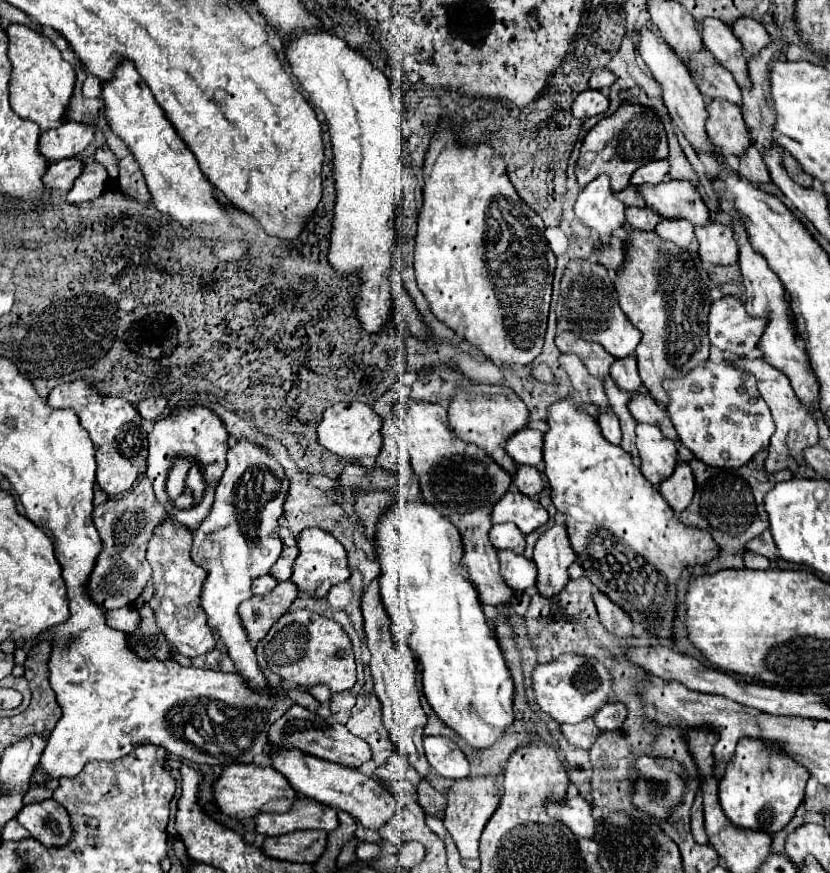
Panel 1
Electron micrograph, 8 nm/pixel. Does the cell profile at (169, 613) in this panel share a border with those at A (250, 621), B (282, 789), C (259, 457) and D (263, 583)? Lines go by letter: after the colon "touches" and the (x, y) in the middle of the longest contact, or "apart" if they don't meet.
A: apart
B: apart
C: touches (202, 586)
D: apart

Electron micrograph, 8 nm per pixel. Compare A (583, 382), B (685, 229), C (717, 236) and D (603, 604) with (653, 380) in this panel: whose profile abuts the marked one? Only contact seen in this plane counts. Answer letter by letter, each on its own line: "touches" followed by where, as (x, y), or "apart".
A: apart
B: touches (673, 242)
C: touches (701, 259)
D: apart

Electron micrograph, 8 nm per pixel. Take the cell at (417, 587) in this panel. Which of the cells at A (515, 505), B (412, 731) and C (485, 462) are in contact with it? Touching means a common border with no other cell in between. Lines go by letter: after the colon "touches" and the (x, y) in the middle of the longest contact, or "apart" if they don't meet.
A: apart
B: touches (380, 594)
C: touches (461, 542)

